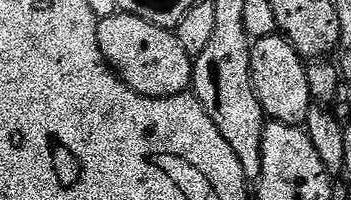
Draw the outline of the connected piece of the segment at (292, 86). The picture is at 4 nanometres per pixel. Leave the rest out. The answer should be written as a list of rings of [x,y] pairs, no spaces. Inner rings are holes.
[[[283,35],[267,37],[255,42],[250,55],[252,86],[258,95],[268,121],[277,121],[287,125],[303,126],[306,111],[314,104],[310,95],[310,83],[306,83],[306,61]]]

